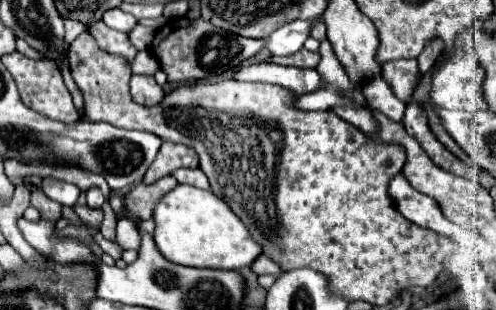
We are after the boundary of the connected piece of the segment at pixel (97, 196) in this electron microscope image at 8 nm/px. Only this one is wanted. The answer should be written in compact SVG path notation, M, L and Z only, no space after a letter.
M97 187L87 189L87 191L85 191L85 195L87 195L87 205L89 205L89 207L101 207L101 205L103 205L103 201L105 201L105 197L103 197L101 189L97 189Z

